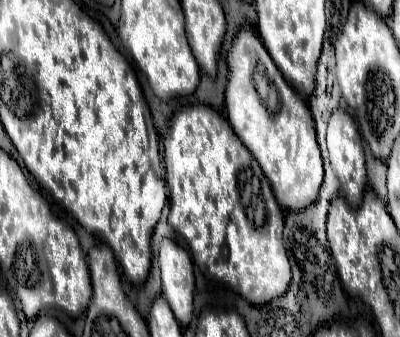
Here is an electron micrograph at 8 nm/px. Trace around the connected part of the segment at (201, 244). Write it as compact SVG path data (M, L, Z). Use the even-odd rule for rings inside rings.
M195 104L185 106L175 112L175 130L173 118L169 134L163 140L163 162L165 162L165 182L169 188L169 226L187 240L193 262L205 277L216 277L221 285L243 296L251 304L267 304L285 294L291 282L291 264L287 250L283 246L283 212L271 192L263 170L257 160L249 154L243 142L235 136L229 122L211 106ZM249 170L247 178L241 182L241 174ZM241 184L249 184L249 198L241 202Z

